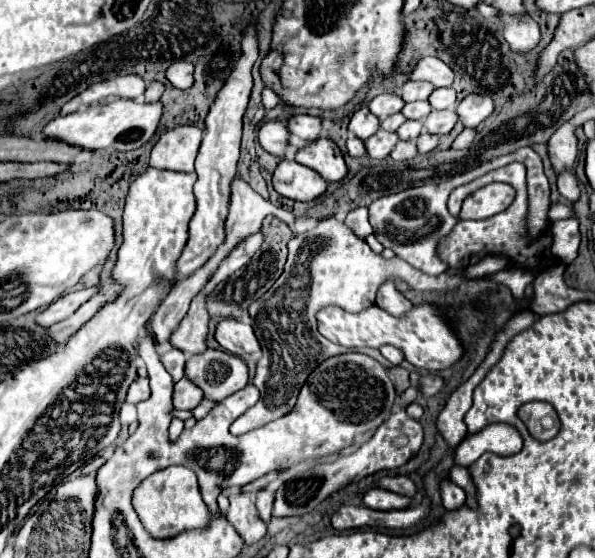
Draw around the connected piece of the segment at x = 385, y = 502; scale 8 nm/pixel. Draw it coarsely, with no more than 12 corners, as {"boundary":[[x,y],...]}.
{"boundary":[[383,490],[367,492],[363,502],[373,510],[409,508],[413,500]]}

